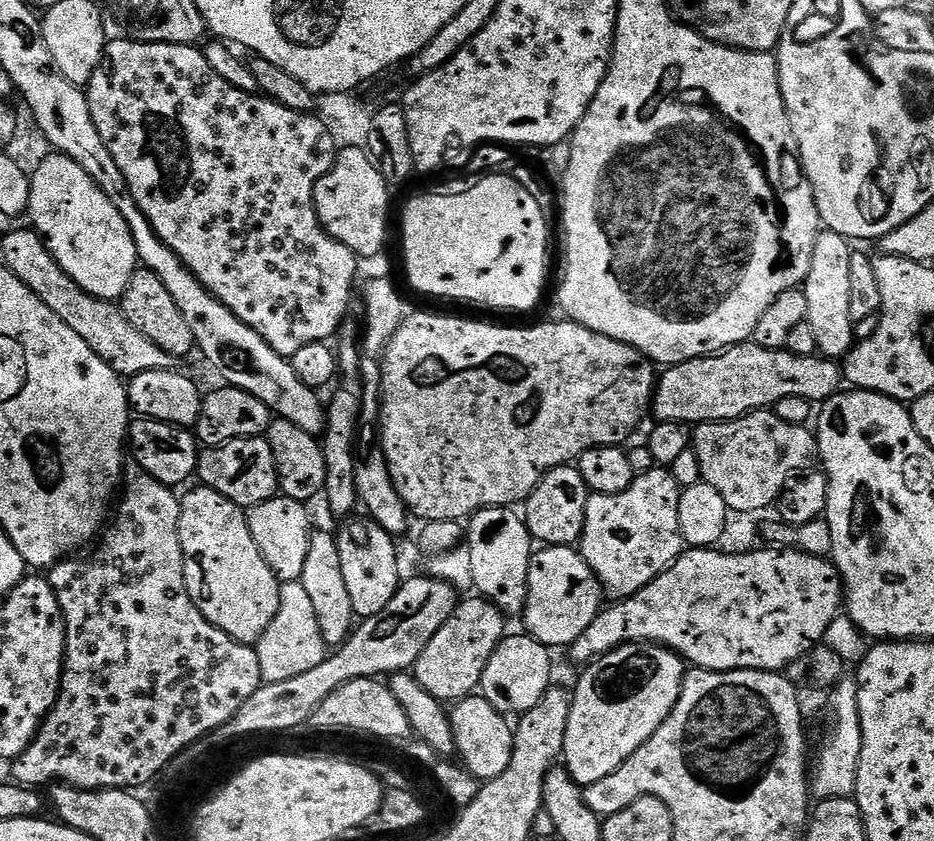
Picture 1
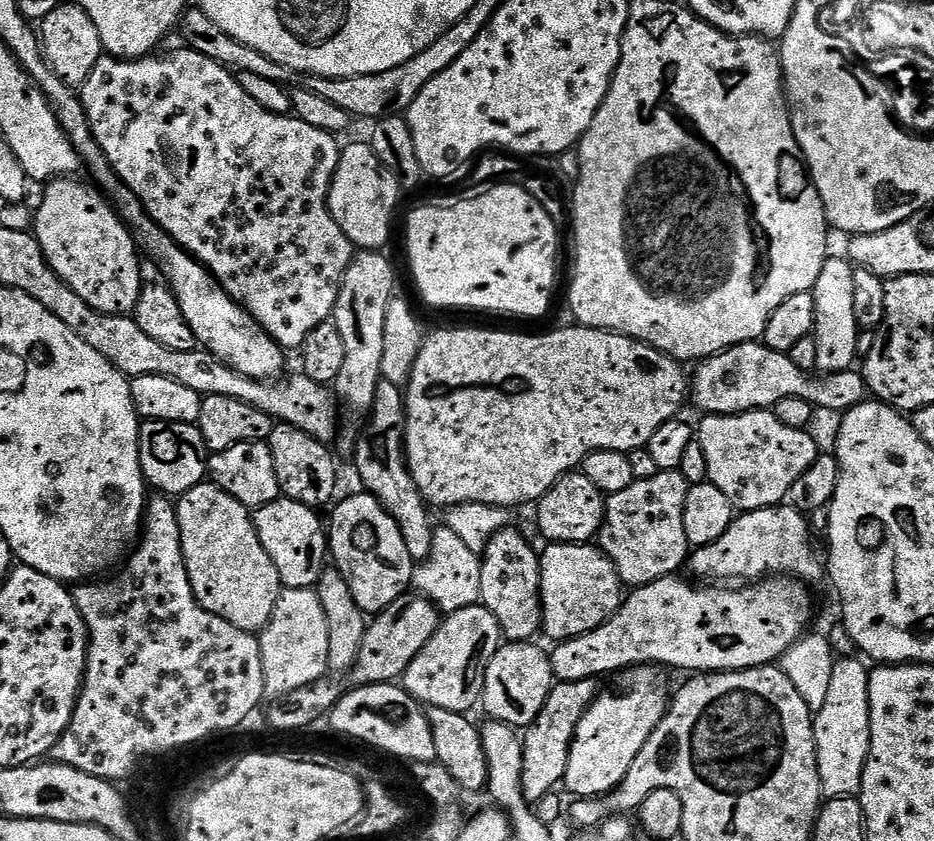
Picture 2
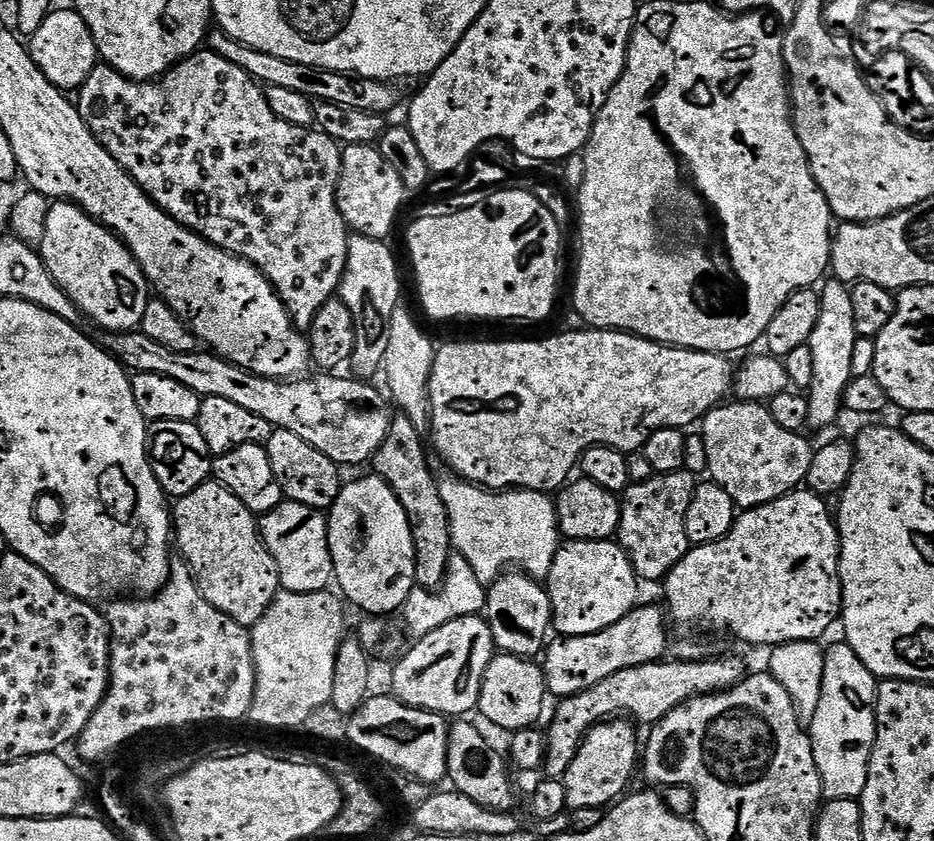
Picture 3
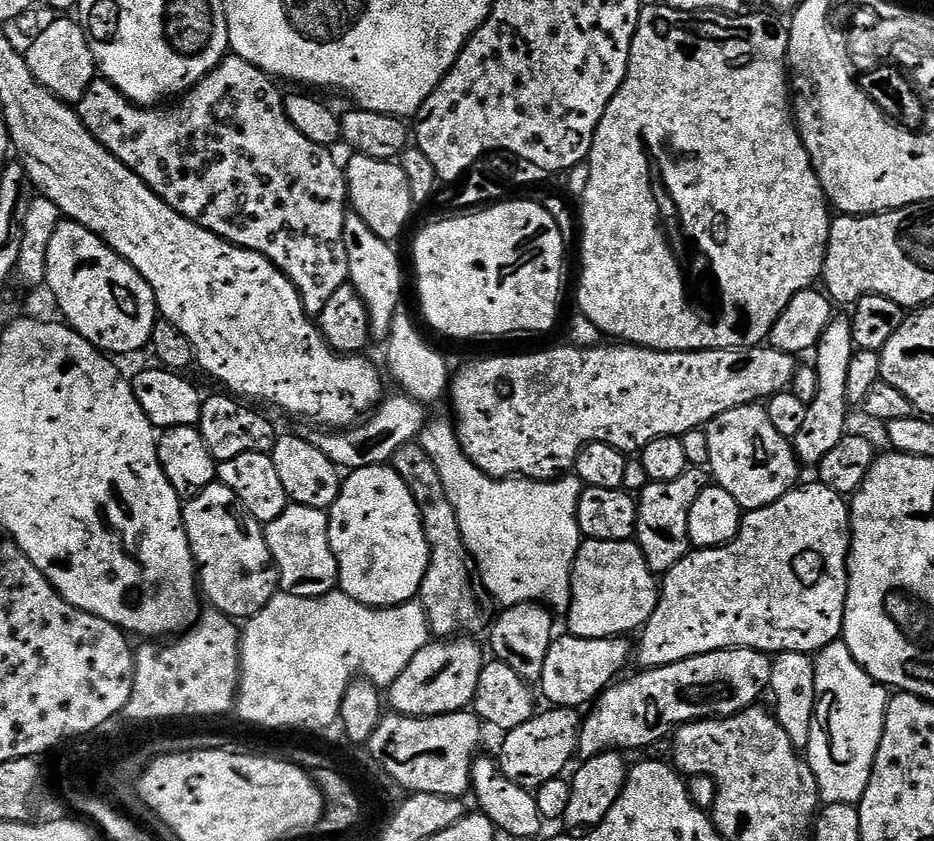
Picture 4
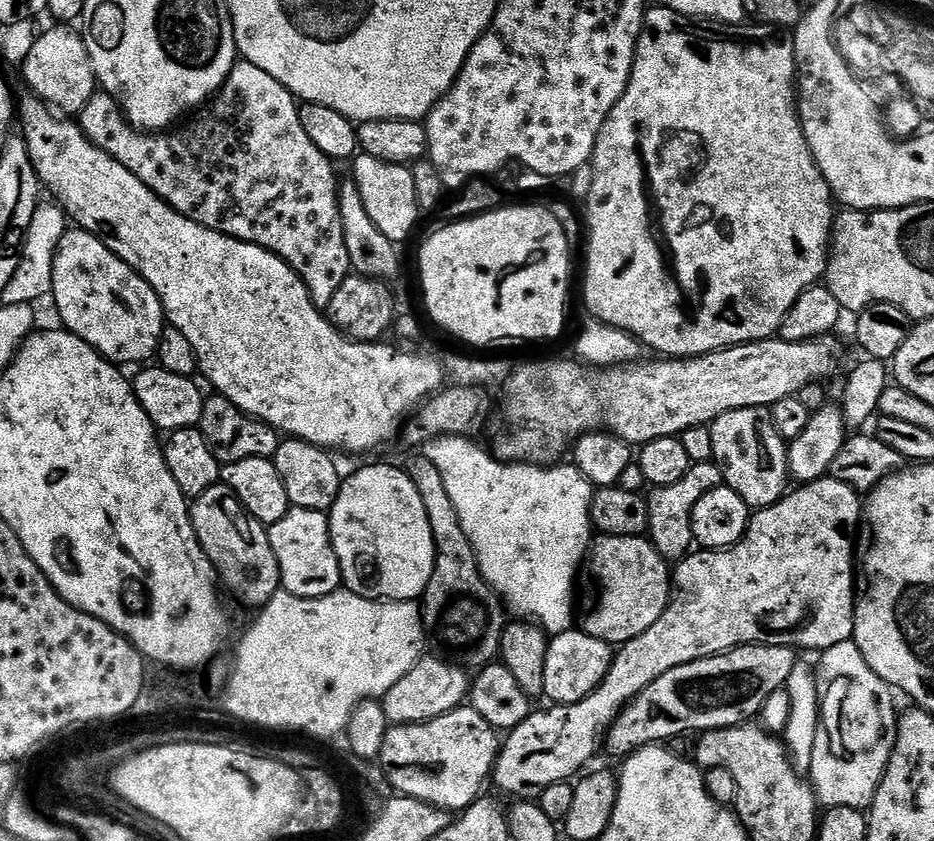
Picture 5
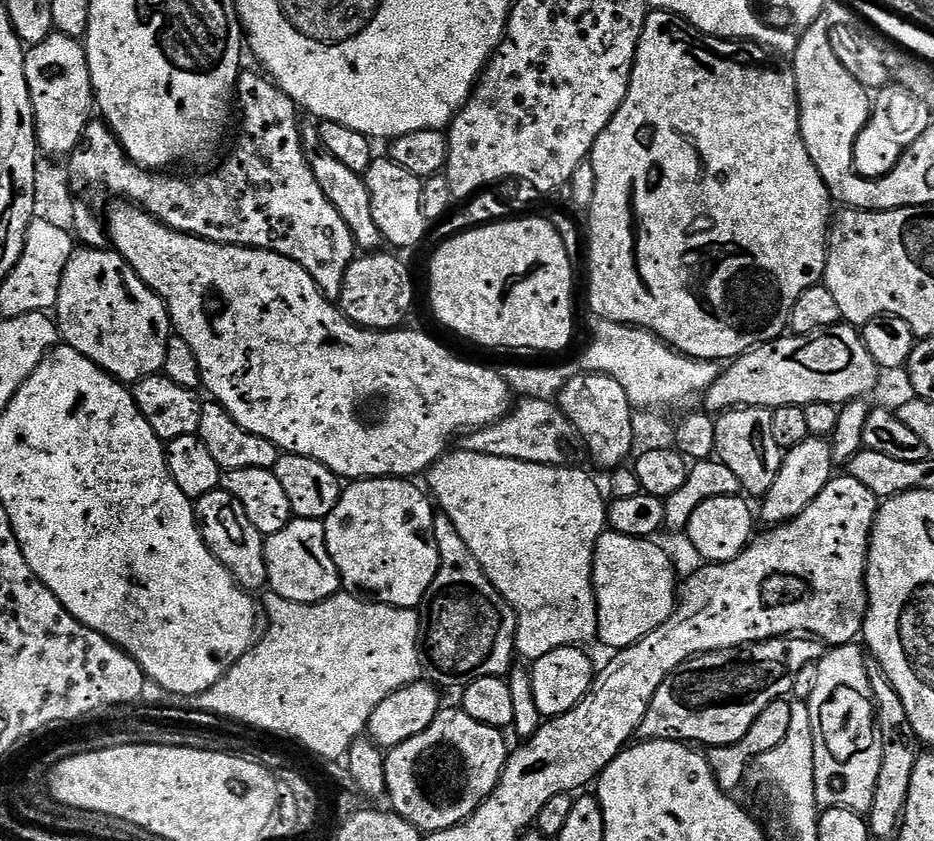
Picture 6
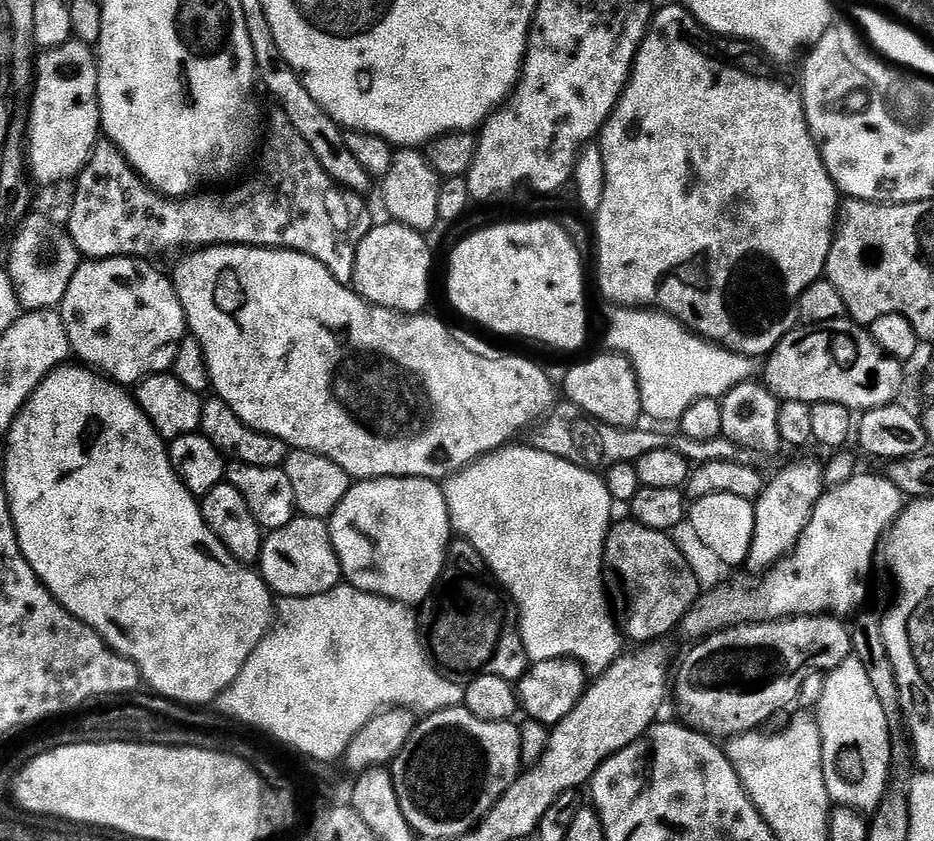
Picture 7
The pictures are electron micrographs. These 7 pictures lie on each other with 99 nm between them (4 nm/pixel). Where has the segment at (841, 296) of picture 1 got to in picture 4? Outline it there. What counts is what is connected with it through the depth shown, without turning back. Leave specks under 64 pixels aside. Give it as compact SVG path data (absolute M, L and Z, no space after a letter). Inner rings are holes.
M834 318L830 326L826 326L826 334L822 334L820 343L814 349L814 366L818 370L818 398L808 404L806 418L802 421L798 434L791 440L796 449L796 459L801 465L818 466L838 442L849 431L848 428L848 375L852 372L852 322L851 319Z

